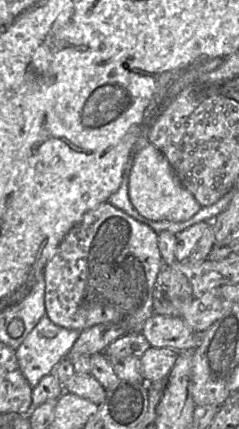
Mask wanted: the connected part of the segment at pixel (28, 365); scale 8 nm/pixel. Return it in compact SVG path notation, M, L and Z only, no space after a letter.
M44 314L16 349L19 368L32 387L51 372L72 348L81 331L56 325Z

